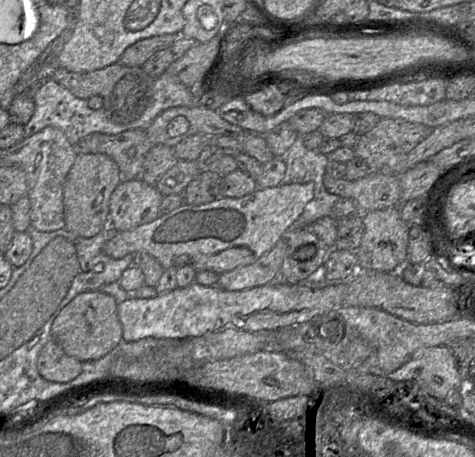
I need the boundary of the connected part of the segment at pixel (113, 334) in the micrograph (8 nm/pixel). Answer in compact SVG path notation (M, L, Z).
M101 290L78 294L53 321L52 338L68 355L82 362L100 359L123 341L123 328L118 316L118 302L113 296Z

